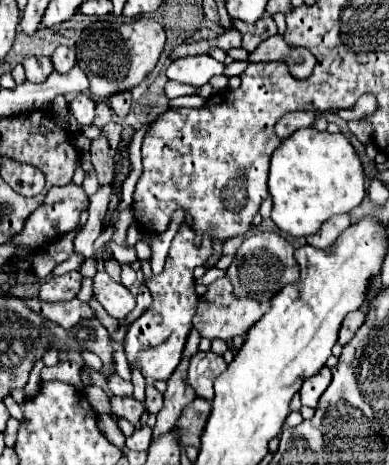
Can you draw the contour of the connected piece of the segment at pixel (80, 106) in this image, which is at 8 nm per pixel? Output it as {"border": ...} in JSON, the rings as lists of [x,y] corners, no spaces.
{"border":[[[77,94],[73,98],[73,102],[69,104],[69,110],[71,114],[77,118],[79,124],[83,126],[89,126],[93,122],[93,116],[95,116],[95,102],[91,96],[87,94]]]}

